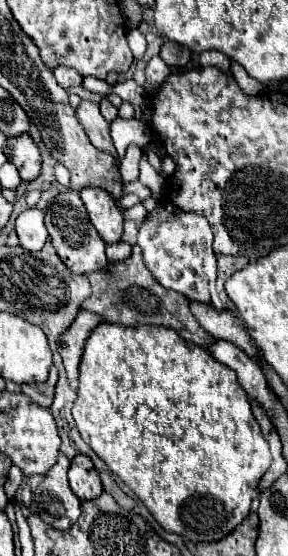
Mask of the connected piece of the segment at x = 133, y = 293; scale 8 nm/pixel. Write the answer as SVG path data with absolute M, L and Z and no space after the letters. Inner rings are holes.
M136 244L132 246L130 258L114 262L112 268L88 274L88 282L92 286L92 296L82 302L82 308L98 314L106 322L124 326L168 326L174 328L184 340L194 342L202 348L210 348L216 342L216 338L198 324L198 320L190 312L190 302L184 296L178 296L178 292L166 292L164 288L158 288L154 280L150 280L150 272L146 272L146 266L142 264L142 252Z

